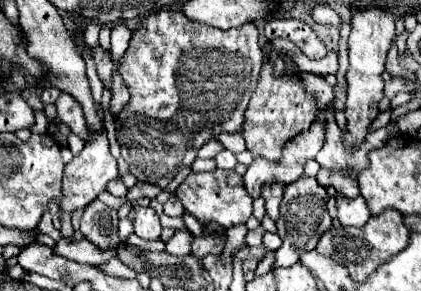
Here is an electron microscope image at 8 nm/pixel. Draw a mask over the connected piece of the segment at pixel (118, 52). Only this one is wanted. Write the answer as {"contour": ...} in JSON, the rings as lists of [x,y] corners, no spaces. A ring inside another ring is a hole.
{"contour":[[[124,22],[112,26],[112,46],[110,46],[110,52],[112,52],[114,60],[120,60],[122,54],[126,52],[128,42],[130,42],[130,34],[132,32],[130,32],[130,28]]]}

